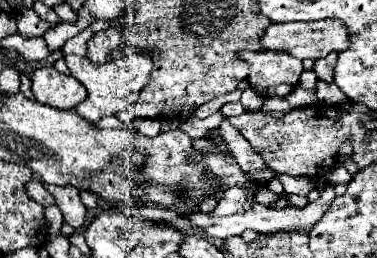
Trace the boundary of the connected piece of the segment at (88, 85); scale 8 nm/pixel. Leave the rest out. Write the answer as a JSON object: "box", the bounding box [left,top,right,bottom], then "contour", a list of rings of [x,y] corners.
{"box":[64,54,152,124],"contour":[[[68,54],[64,60],[70,68],[70,74],[88,90],[88,98],[82,104],[78,104],[74,110],[94,124],[104,116],[132,108],[138,102],[138,94],[148,84],[148,76],[152,70],[152,58],[148,54],[126,54],[106,64],[92,64],[90,58],[74,54]]]}

